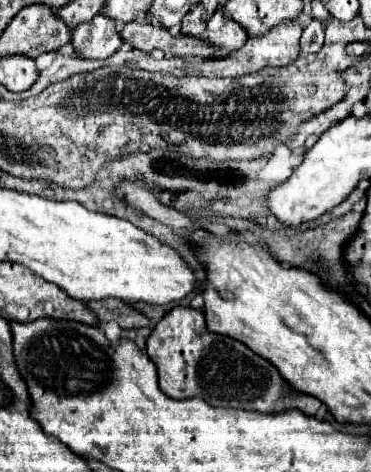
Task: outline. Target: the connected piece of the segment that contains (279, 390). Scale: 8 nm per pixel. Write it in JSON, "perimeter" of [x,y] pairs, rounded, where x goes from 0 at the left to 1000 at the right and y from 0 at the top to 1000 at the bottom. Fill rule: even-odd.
{"perimeter":[[[472,648],[429,678],[396,720],[396,750],[423,775],[429,822],[461,843],[542,839],[574,860],[709,877],[806,869],[822,881],[849,881],[865,864],[854,843],[784,822],[725,763],[693,754],[655,725],[563,703],[547,661],[509,648]]]}

